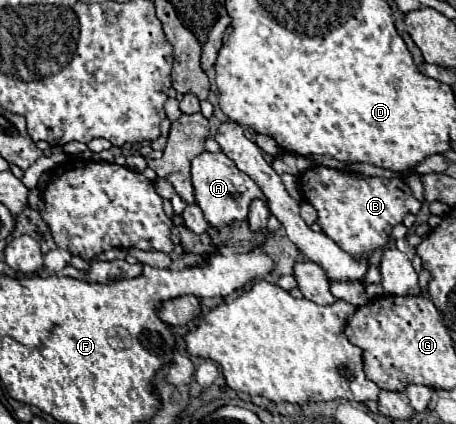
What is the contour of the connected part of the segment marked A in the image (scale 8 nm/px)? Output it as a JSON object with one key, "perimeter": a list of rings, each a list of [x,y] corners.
{"perimeter":[[[202,152],[200,156],[196,156],[192,160],[192,184],[194,184],[196,204],[204,212],[206,222],[214,228],[230,226],[234,222],[246,222],[252,200],[256,198],[266,200],[258,184],[248,174],[240,172],[236,164],[224,152],[218,152],[218,154]]]}

